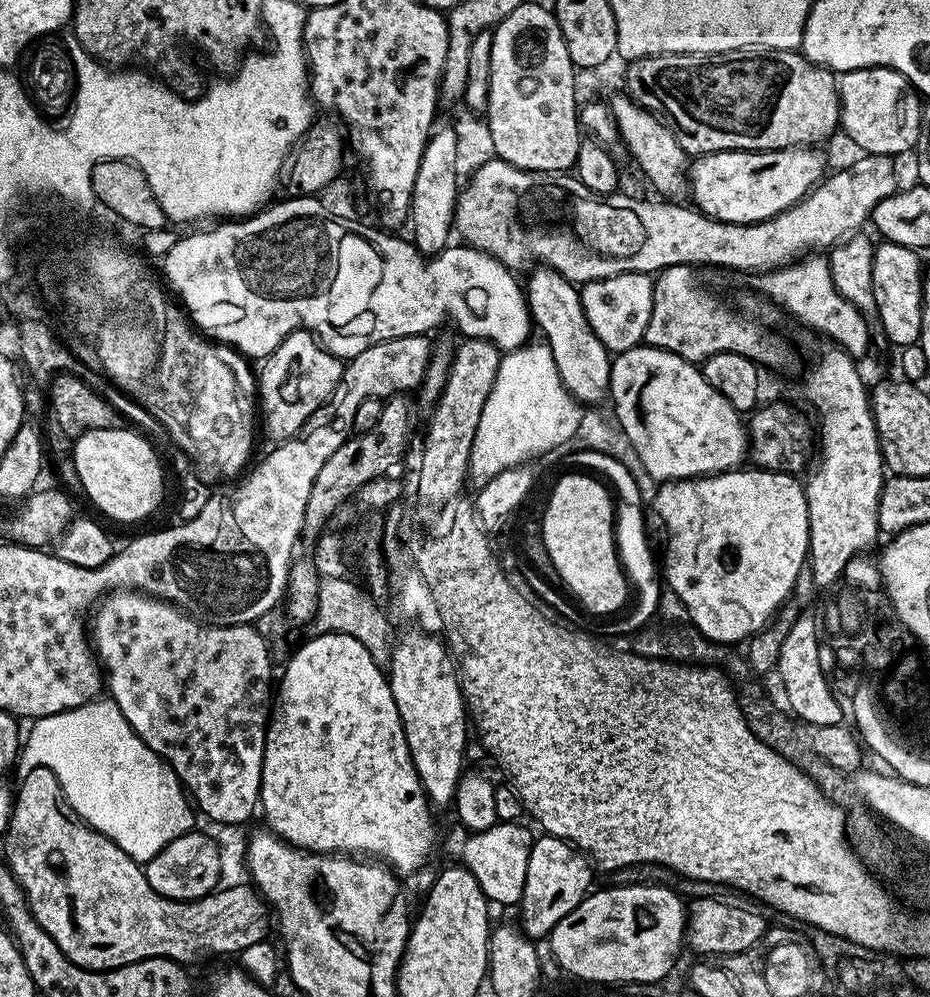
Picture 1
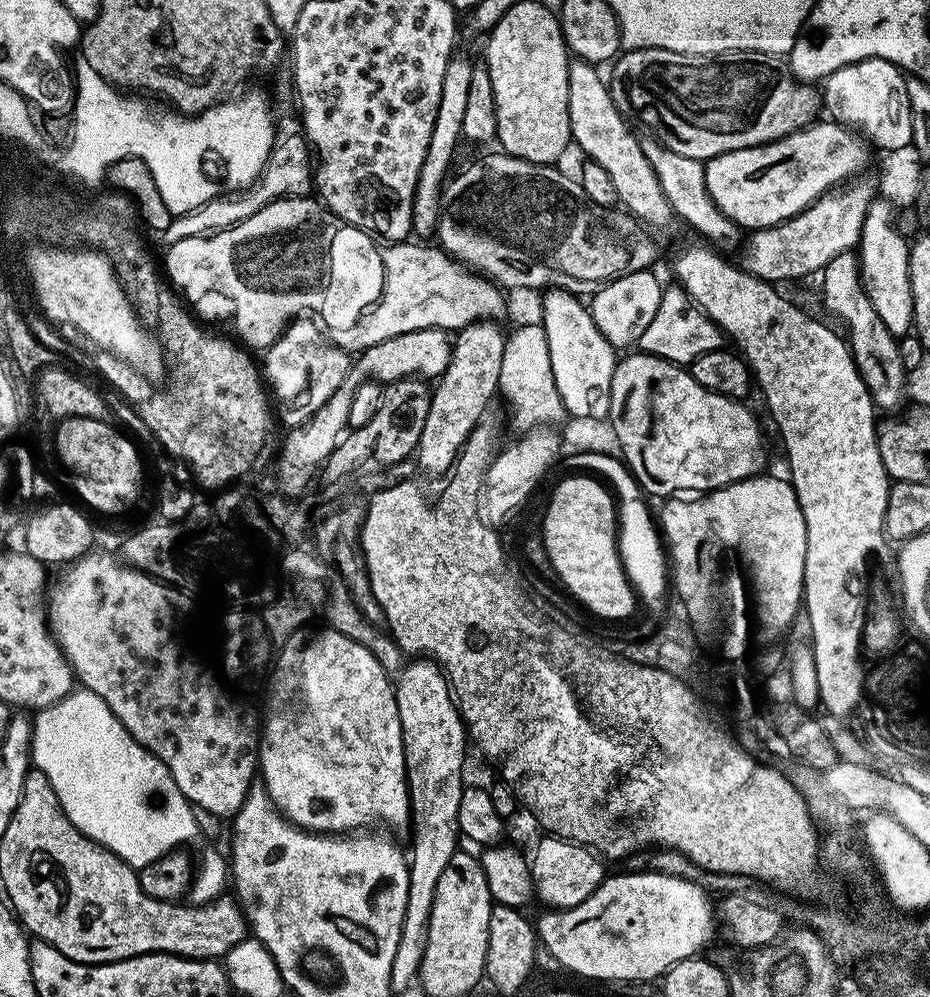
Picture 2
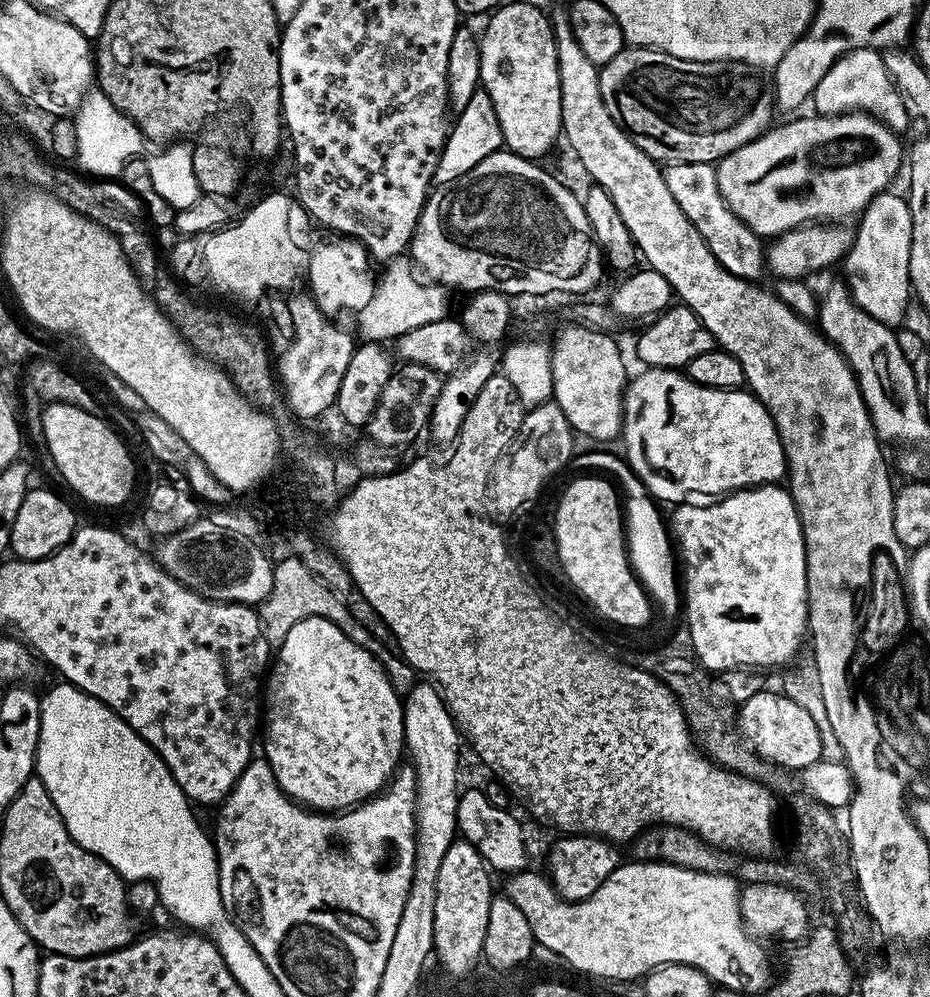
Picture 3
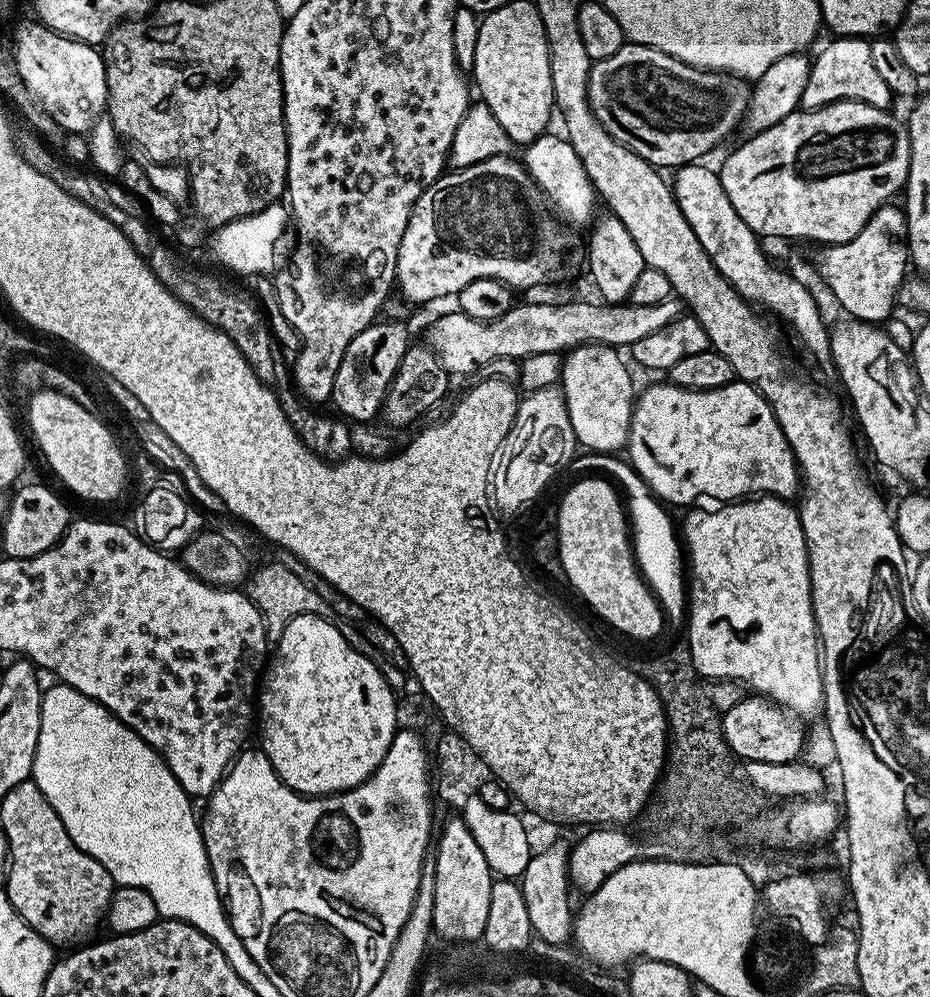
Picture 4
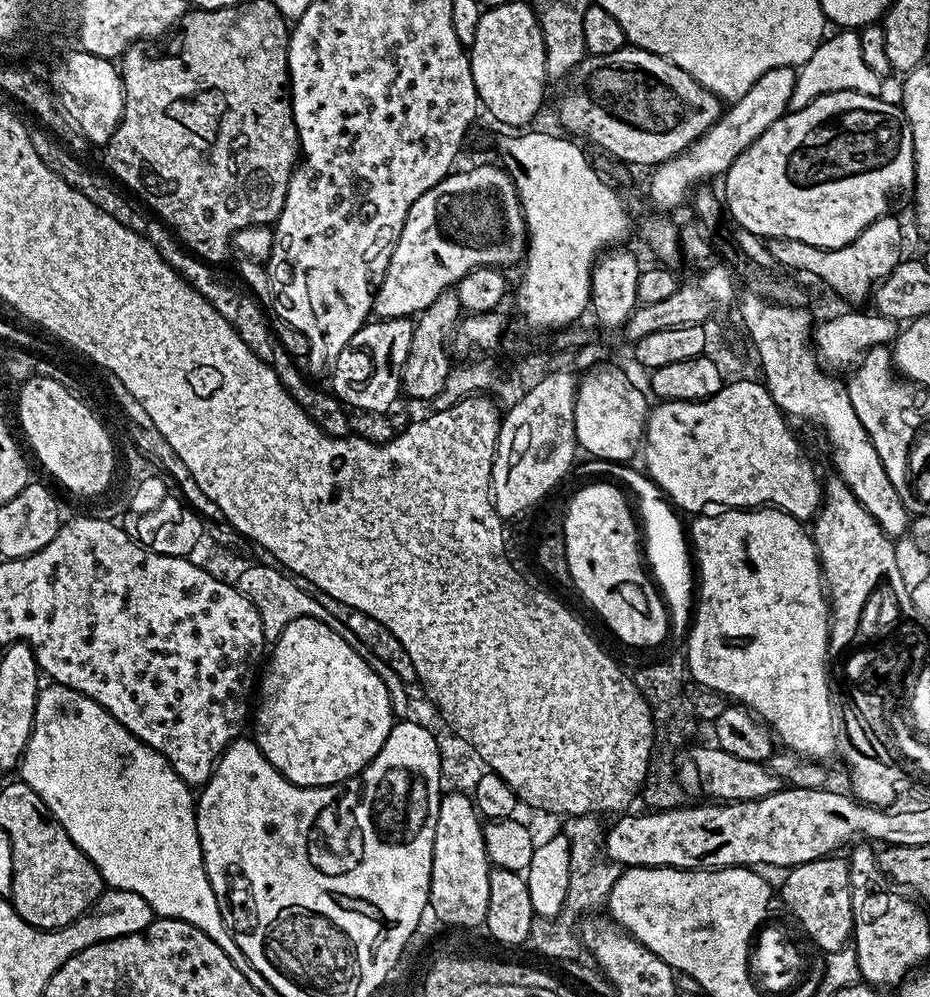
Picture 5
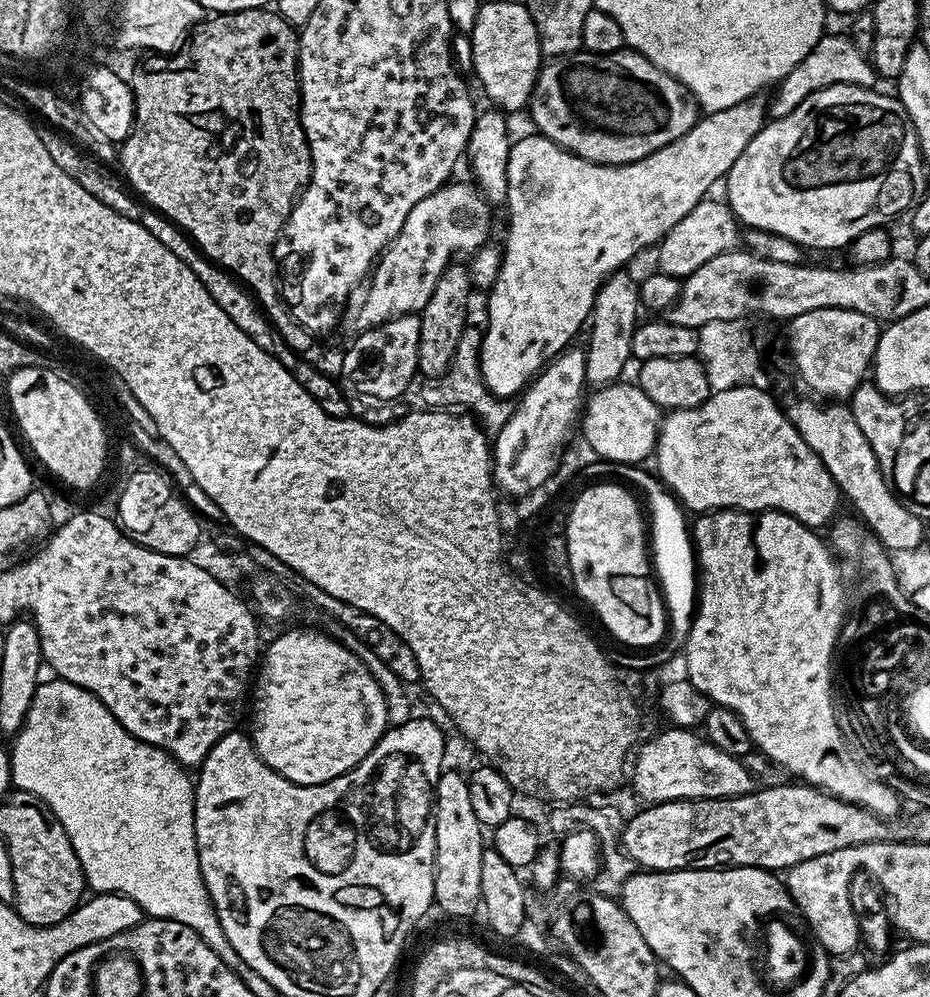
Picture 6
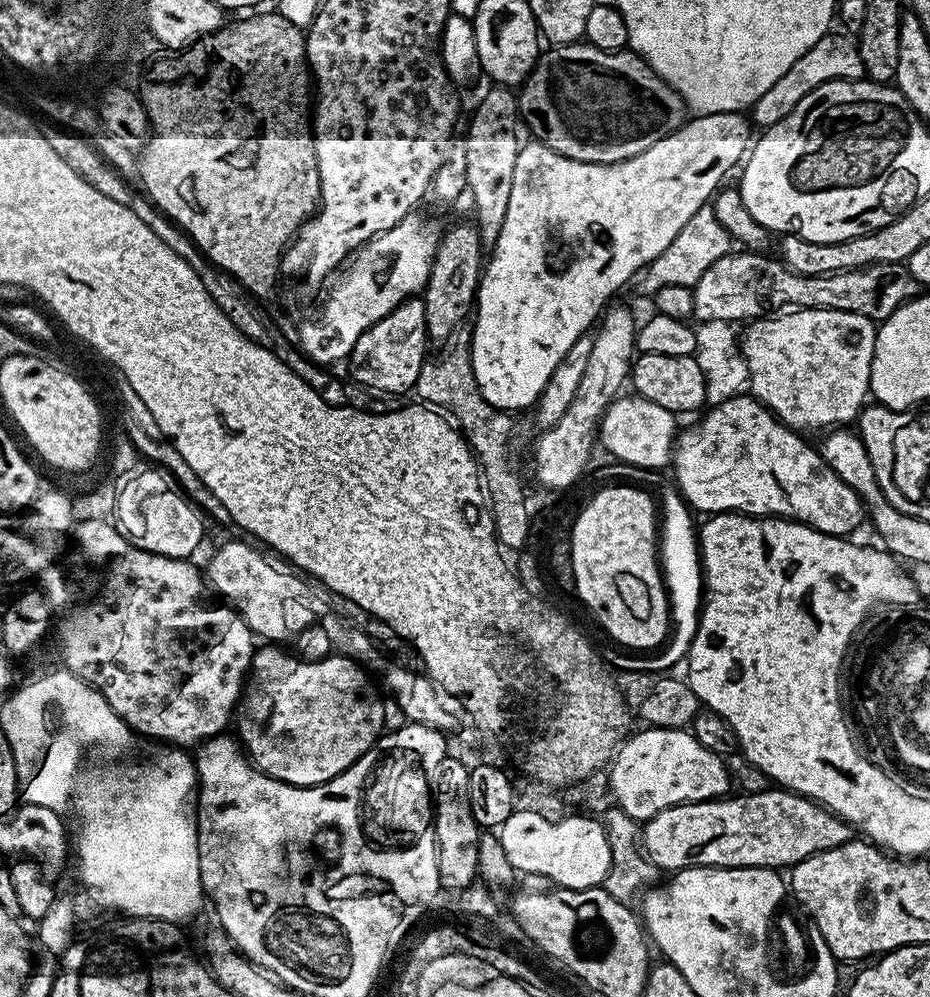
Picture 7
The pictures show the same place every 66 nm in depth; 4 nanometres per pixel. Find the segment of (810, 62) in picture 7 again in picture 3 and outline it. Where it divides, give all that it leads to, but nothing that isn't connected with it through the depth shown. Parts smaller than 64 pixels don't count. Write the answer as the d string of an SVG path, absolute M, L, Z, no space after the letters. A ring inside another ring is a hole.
M855 48L839 56L822 74L822 82L810 97L815 111L822 116L842 116L845 112L866 112L881 120L891 132L904 134L910 128L906 106L902 106L902 94L894 86L890 74L886 74L883 55L875 48Z

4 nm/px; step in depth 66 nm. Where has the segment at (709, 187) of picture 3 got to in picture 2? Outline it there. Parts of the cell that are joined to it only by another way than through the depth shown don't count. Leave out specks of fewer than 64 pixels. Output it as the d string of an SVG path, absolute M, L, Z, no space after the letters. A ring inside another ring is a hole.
M655 138L641 139L640 145L658 178L658 186L662 186L662 194L666 194L673 213L679 219L681 216L694 231L701 232L705 236L703 239L709 245L724 249L730 247L731 244L738 243L737 245L739 245L741 243L742 229L740 225L734 223L726 214L722 214L722 210L718 210L718 206L706 190L706 174L701 161L686 158L674 150L663 148ZM716 244L721 244L721 246Z

